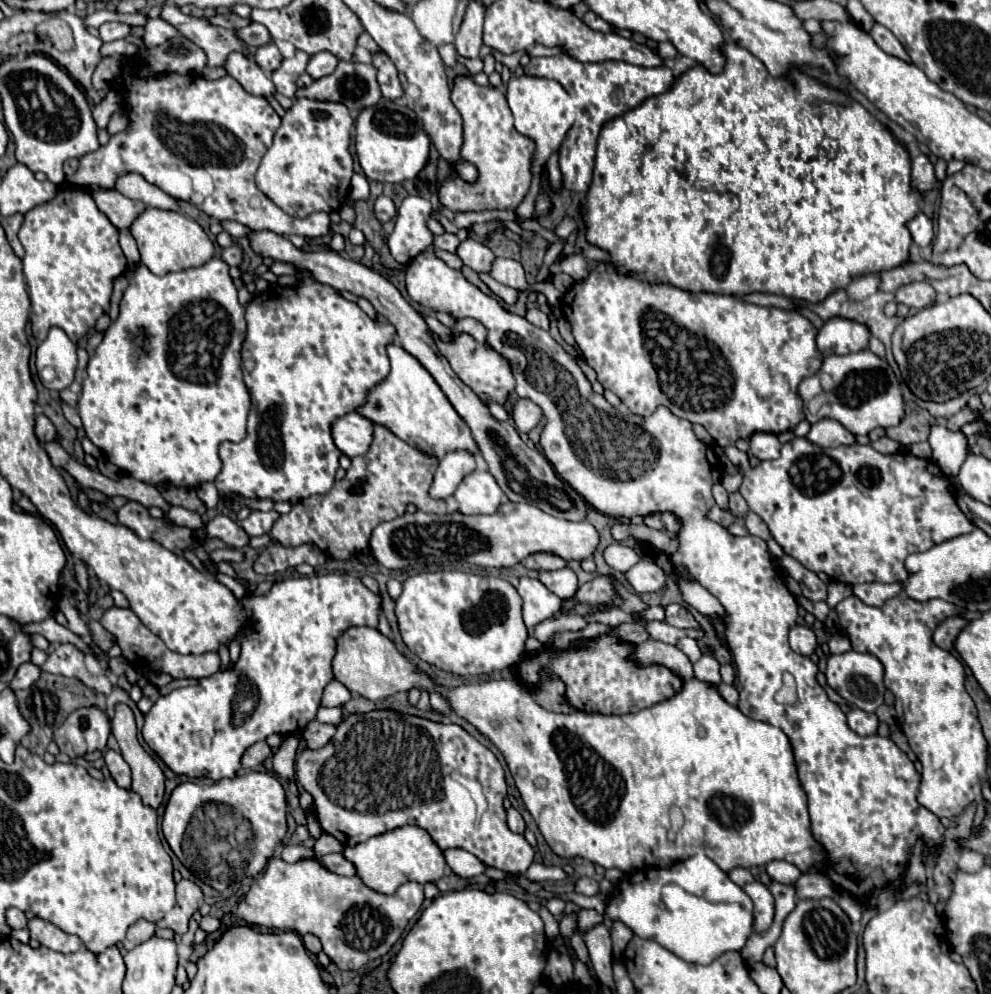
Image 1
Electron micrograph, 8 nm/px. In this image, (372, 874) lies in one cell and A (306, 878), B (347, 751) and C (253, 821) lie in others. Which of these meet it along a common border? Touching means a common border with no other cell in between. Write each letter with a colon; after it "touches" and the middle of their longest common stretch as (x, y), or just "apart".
A: touches (387, 893)
B: touches (399, 827)
C: apart

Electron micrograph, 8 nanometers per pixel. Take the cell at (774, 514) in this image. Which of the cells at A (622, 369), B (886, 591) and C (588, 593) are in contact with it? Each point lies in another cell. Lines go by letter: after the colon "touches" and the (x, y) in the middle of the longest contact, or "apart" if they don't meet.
A: touches (725, 446)
B: touches (878, 581)
C: apart

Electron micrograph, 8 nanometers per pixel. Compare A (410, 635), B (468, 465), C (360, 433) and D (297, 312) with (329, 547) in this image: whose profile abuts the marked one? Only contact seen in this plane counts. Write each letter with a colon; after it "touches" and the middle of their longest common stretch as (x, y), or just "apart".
A: apart
B: touches (430, 486)
C: touches (370, 444)
D: touches (315, 494)

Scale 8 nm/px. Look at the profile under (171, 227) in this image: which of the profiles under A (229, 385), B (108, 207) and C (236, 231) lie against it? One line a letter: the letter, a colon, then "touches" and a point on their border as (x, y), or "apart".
A: touches (174, 271)
B: touches (137, 217)
C: apart

